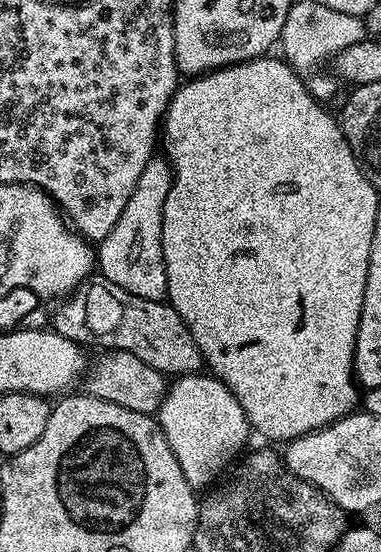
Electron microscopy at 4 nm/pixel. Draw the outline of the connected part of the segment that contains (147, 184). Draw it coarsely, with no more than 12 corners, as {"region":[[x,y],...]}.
{"region":[[151,159],[98,271],[137,298],[167,294],[163,211],[172,175]]}

